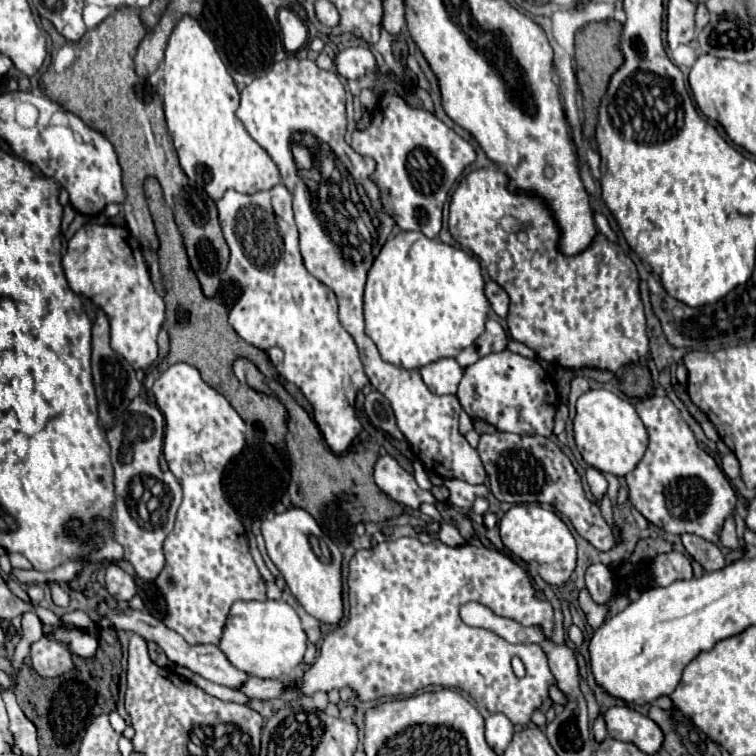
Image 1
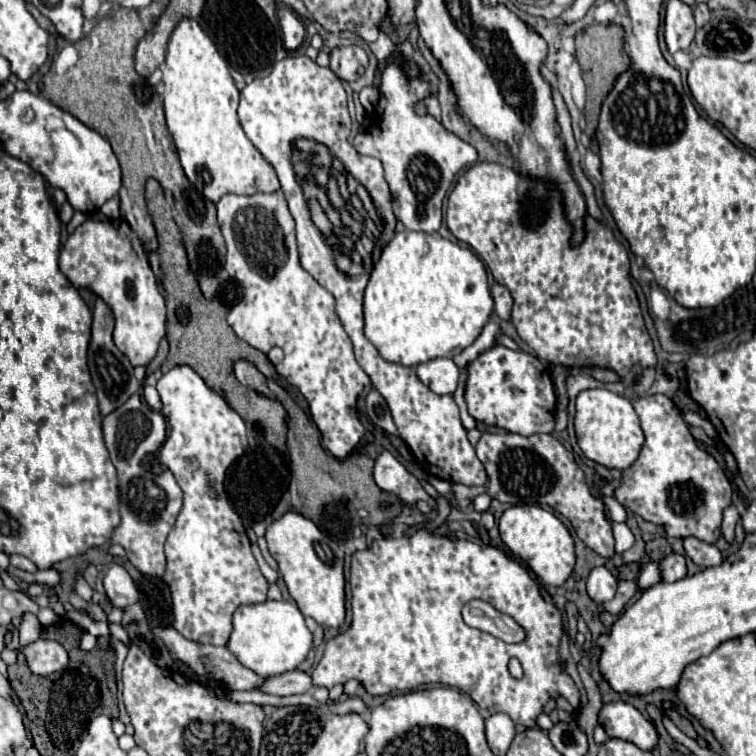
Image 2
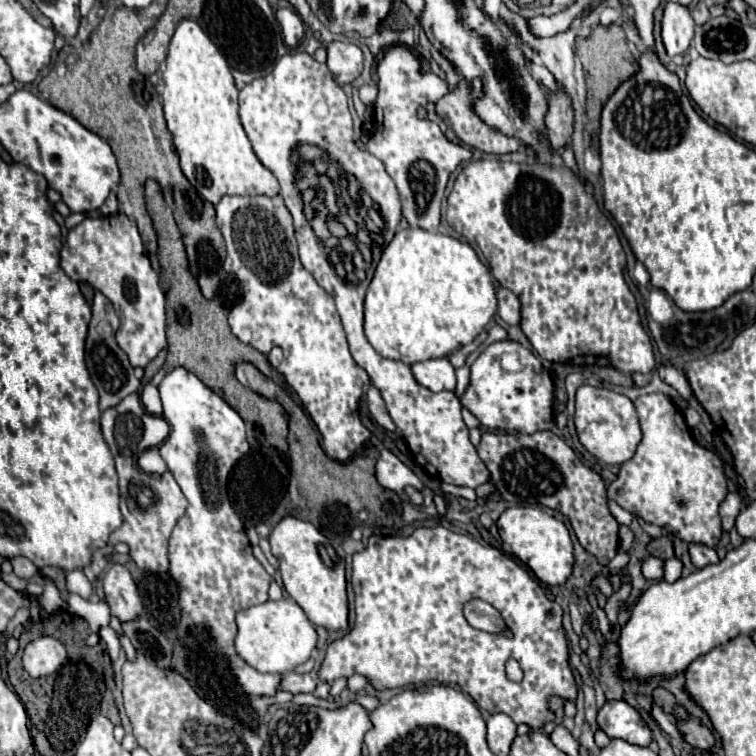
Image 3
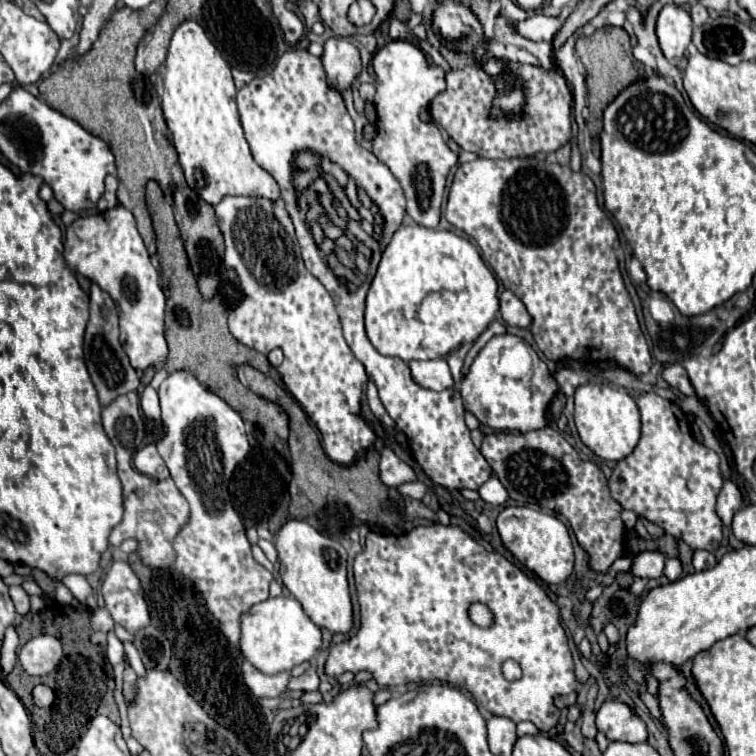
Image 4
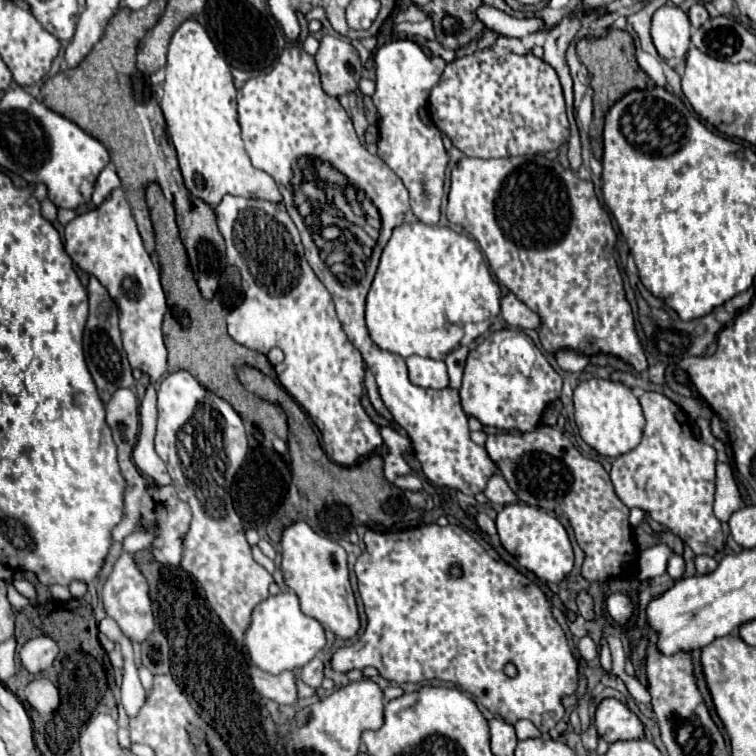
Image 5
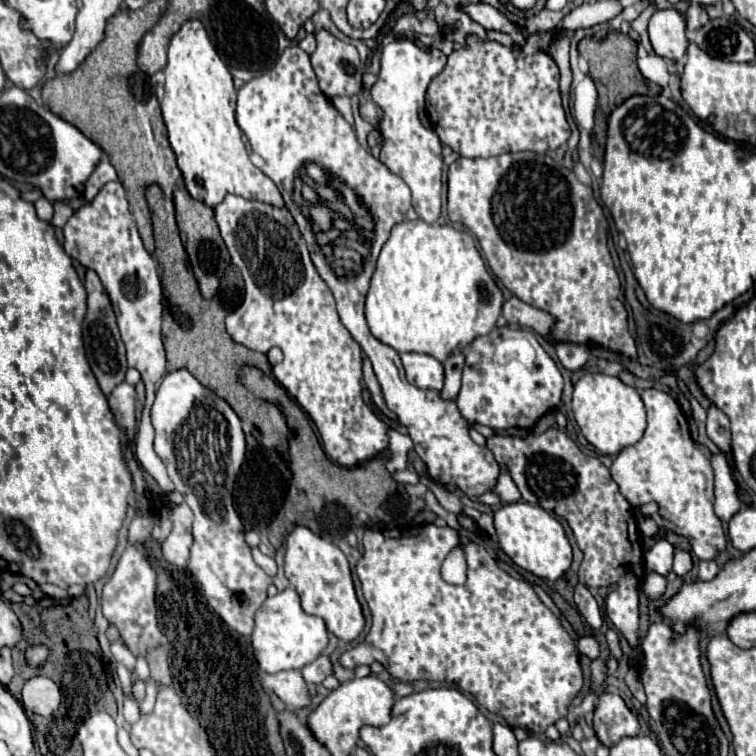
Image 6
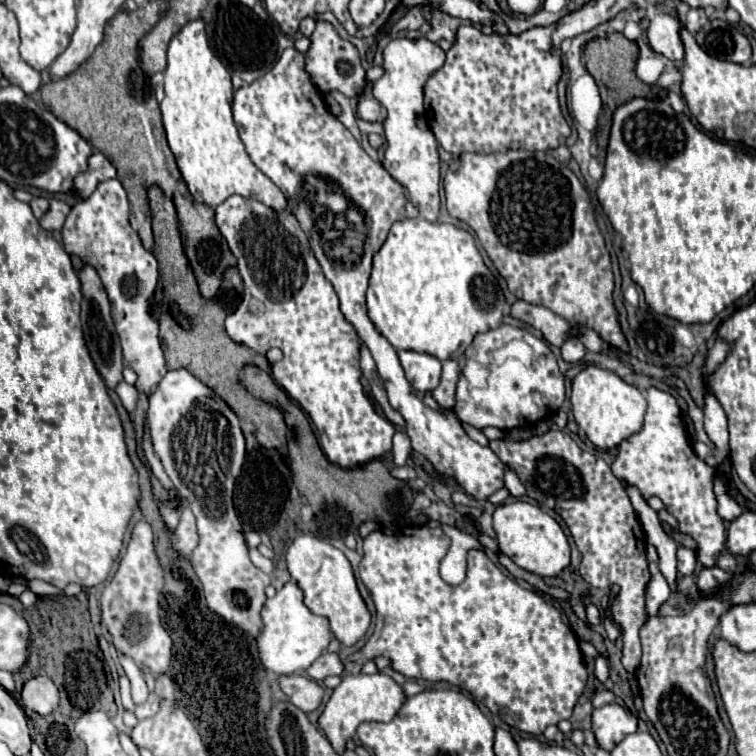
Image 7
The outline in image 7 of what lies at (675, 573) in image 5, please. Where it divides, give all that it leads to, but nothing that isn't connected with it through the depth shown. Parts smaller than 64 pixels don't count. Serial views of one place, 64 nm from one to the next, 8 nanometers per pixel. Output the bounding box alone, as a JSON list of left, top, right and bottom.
[678,548,696,574]

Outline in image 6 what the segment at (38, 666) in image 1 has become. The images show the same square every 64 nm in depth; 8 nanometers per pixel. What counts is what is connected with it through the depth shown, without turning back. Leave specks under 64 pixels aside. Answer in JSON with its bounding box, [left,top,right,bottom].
[26,644,50,666]

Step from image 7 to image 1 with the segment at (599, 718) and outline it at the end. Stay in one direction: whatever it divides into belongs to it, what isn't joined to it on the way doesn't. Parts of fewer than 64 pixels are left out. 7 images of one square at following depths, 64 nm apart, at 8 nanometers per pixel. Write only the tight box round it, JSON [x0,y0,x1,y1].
[604,706,664,754]

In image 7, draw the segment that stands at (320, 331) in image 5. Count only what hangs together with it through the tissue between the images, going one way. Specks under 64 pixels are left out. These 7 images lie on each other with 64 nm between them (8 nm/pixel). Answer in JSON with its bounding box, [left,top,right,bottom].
[216,194,396,468]

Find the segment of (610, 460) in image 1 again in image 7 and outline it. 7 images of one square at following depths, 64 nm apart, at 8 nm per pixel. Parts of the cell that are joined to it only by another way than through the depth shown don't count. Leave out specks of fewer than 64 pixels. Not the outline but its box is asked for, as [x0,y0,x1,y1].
[570,366,646,450]

